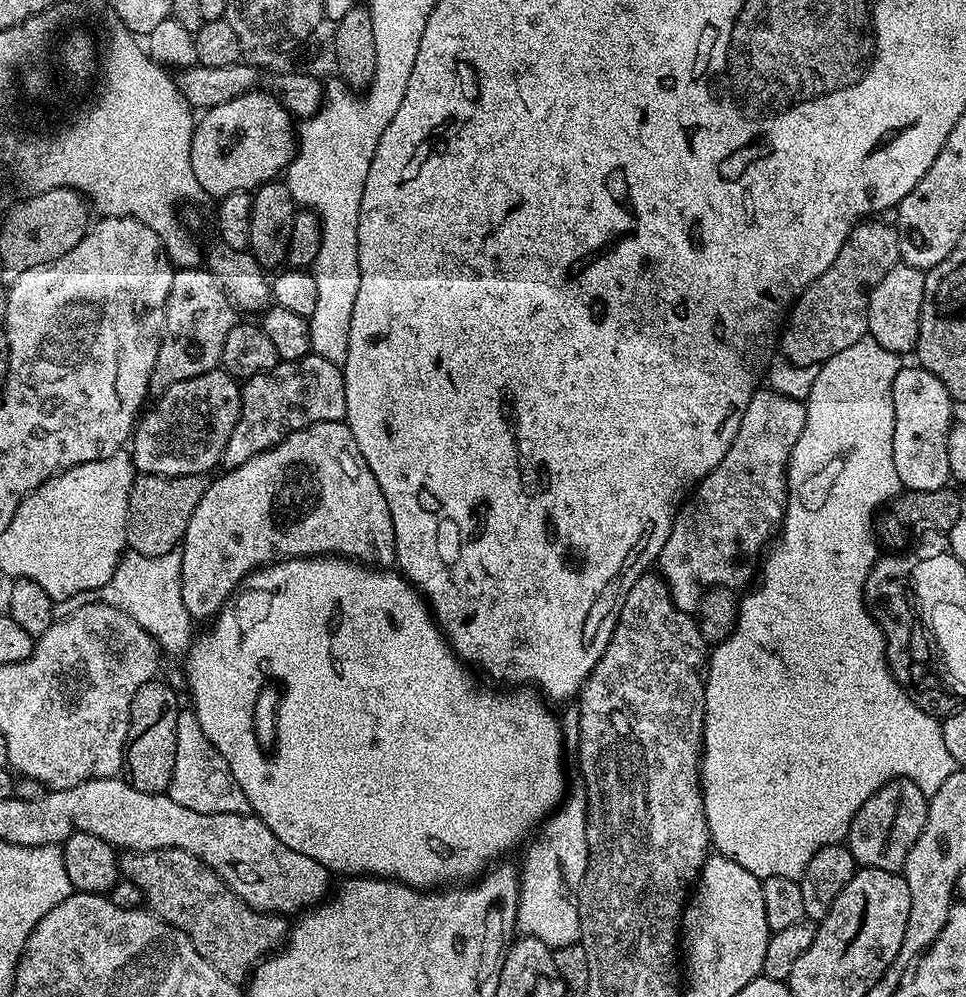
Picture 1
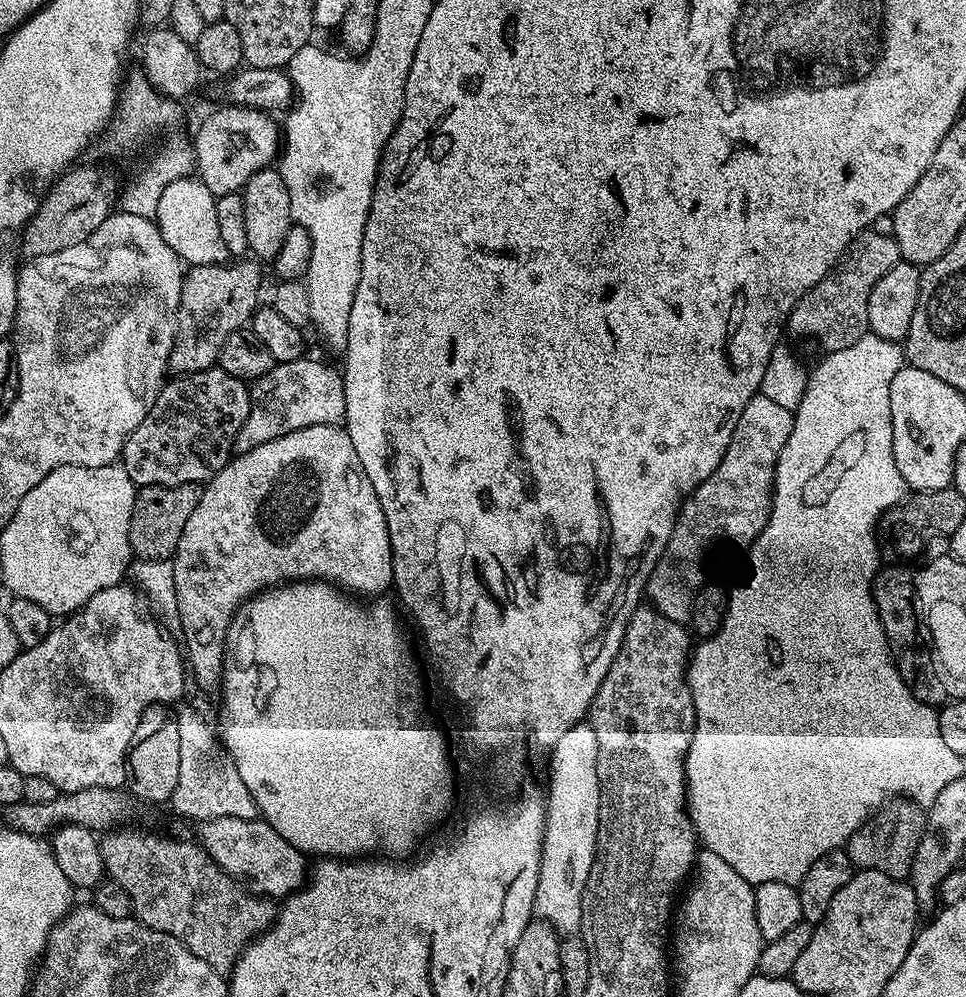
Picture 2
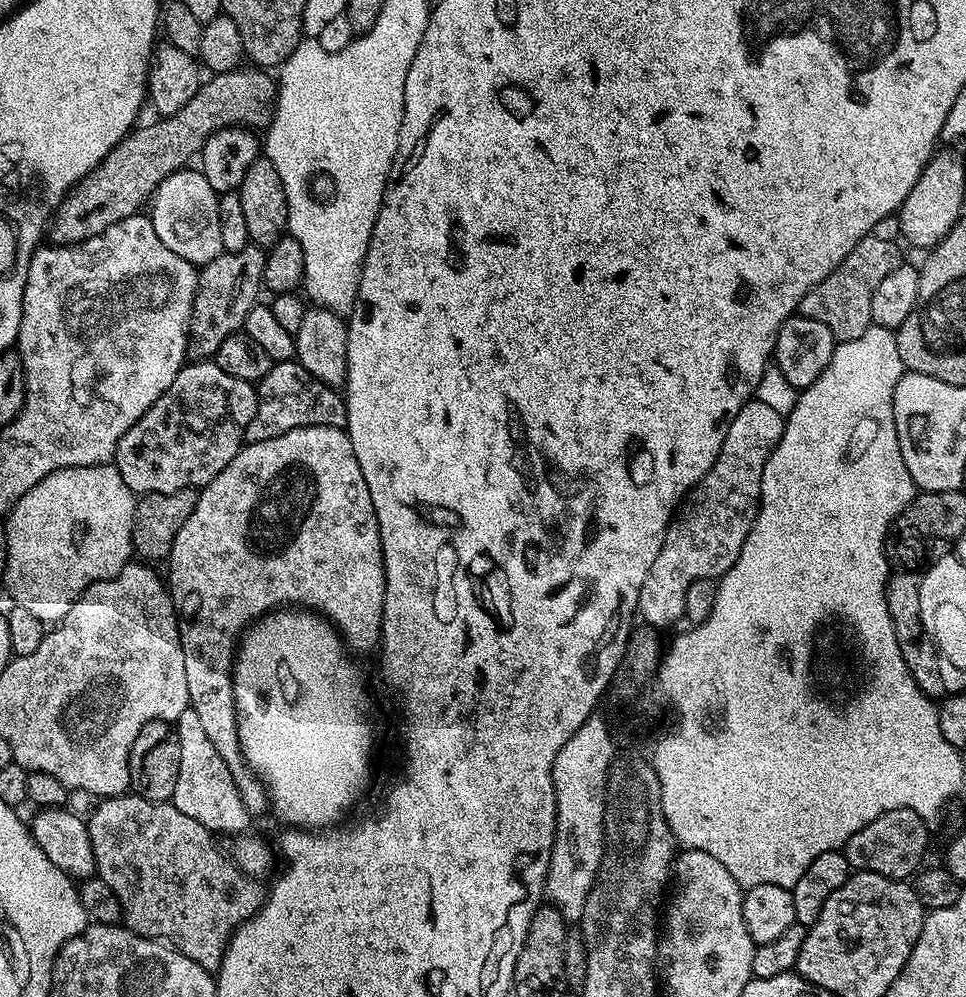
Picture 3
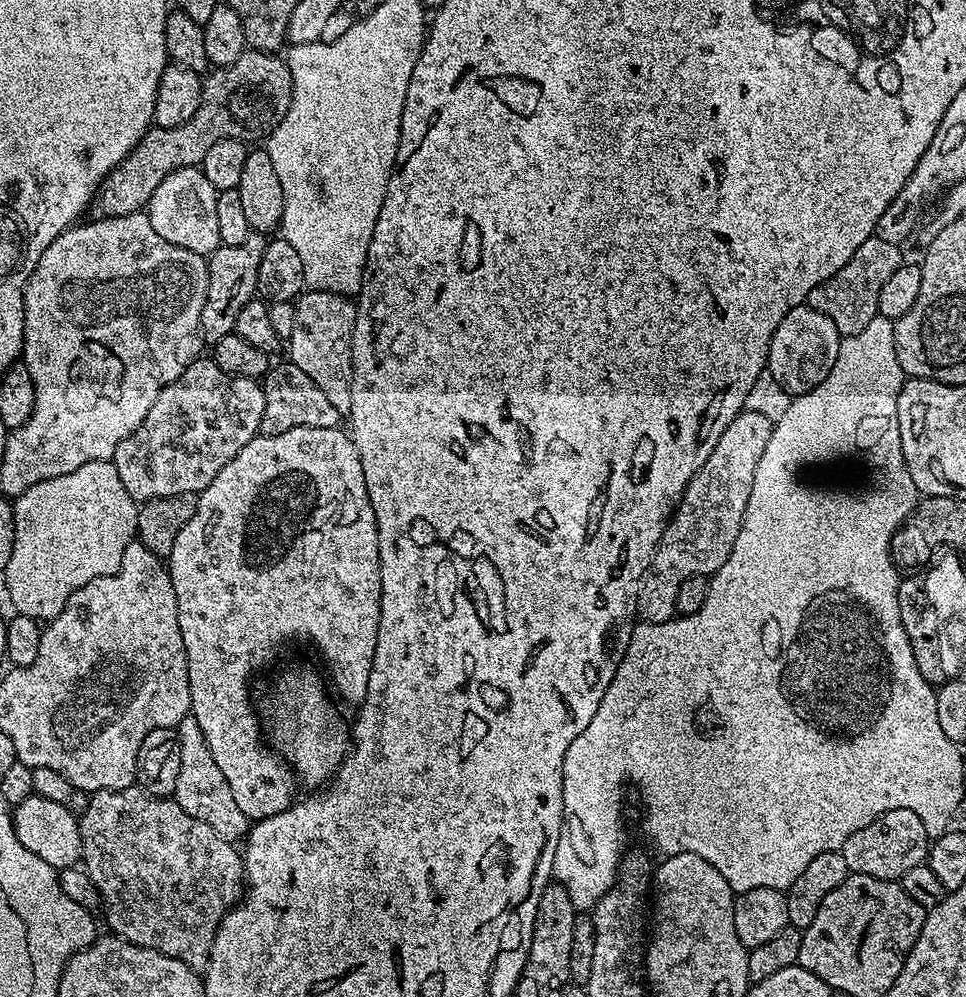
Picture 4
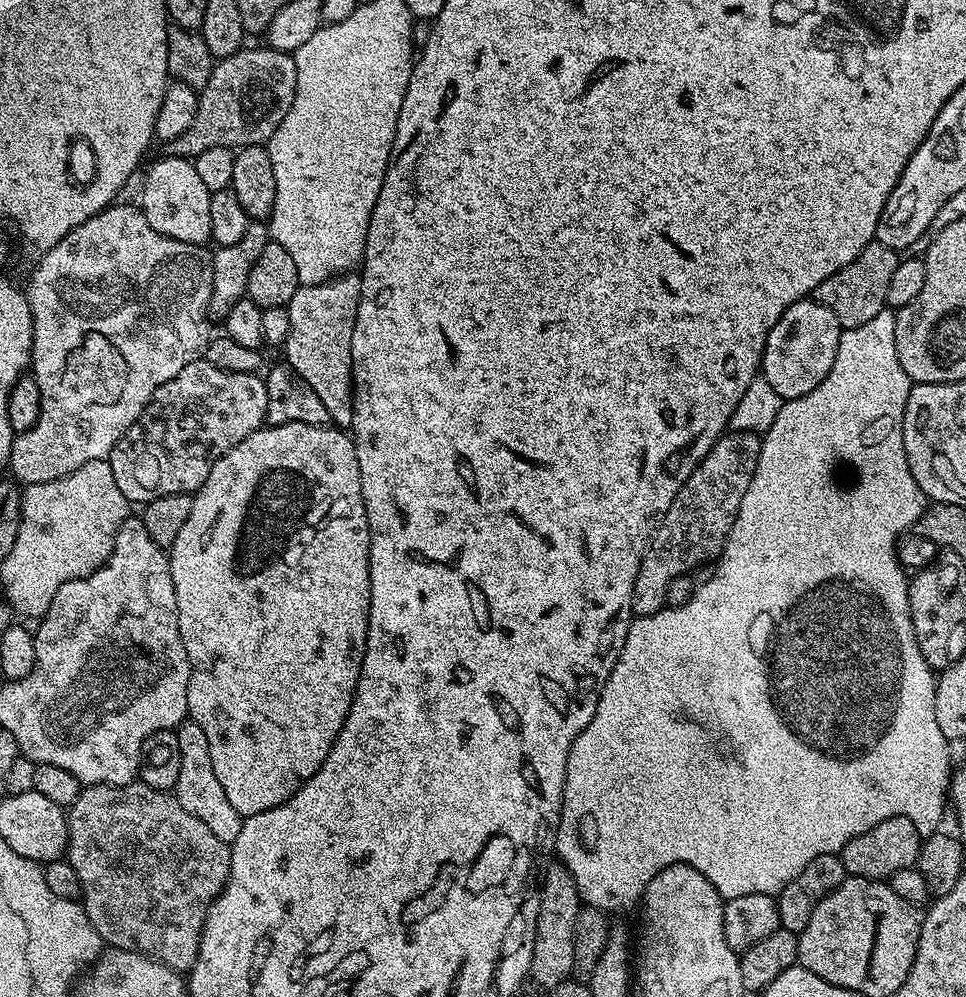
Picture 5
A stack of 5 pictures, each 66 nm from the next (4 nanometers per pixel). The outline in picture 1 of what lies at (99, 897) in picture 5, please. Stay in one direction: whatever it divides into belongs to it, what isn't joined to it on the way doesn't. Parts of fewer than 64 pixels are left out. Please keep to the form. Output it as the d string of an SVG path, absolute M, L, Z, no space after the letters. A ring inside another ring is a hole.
M186 850L125 851L119 861L123 879L142 890L147 911L182 930L194 950L228 980L247 981L261 959L275 953L288 939L290 924L283 915L260 912L242 902L217 872Z

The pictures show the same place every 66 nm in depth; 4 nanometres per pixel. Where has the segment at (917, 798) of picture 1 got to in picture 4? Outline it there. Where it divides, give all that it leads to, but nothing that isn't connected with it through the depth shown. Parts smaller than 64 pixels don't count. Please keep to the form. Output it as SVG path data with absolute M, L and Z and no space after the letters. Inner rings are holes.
M886 810L886 814L874 818L870 826L862 826L862 830L850 834L839 851L842 858L846 858L849 873L898 882L906 870L927 861L929 847L926 826L922 826L922 818L918 818L914 810Z

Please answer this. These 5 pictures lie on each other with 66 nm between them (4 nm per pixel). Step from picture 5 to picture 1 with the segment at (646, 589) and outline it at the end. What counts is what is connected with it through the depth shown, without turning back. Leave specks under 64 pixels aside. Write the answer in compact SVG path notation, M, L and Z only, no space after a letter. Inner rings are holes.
M767 386L752 395L746 414L742 414L738 434L734 434L730 442L730 450L726 450L722 462L714 466L712 473L700 481L692 495L680 505L670 538L666 538L666 546L660 551L658 572L664 577L678 611L695 613L702 594L709 588L740 590L753 583L762 553L773 543L784 523L788 501L788 459L794 450L794 442L798 442L798 434L802 434L802 426L806 426L805 401L786 398Z

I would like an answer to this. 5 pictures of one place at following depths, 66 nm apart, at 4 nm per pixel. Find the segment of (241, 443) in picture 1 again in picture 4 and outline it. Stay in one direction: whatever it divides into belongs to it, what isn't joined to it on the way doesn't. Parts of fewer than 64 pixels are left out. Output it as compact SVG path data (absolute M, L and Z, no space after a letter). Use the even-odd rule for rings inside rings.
M290 362L283 363L273 363L267 376L262 380L266 406L262 410L259 435L286 434L286 430L295 428L341 427L342 417L338 414L338 410L334 410L333 404L323 396L322 390L314 386L313 380L303 370L298 370L298 366Z

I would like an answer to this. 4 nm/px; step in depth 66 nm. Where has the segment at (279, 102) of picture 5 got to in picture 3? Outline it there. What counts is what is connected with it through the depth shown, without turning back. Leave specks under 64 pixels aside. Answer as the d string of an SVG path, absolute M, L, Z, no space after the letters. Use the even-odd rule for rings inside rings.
M241 66L232 72L217 72L211 78L205 79L203 86L194 94L194 98L178 110L178 114L153 119L153 124L141 123L132 129L106 156L86 178L68 193L55 216L50 221L50 240L53 245L79 244L114 226L114 222L122 222L122 218L130 218L141 211L140 208L151 201L156 187L162 183L170 174L187 168L193 163L192 159L199 157L204 150L204 144L215 132L223 128L247 128L249 130L264 130L272 123L276 110L276 97L278 95L278 84L272 80L267 71L256 66Z

